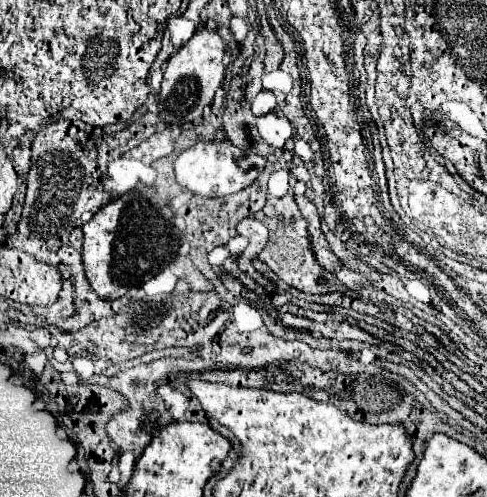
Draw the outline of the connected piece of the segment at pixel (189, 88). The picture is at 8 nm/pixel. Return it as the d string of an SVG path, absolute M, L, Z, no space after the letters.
M203 25L199 31L193 33L193 37L177 49L173 57L165 63L163 71L163 83L159 93L159 117L165 123L171 125L183 125L187 121L197 123L203 115L203 107L213 101L215 91L223 83L223 55L225 55L227 43L217 35L215 29L209 29Z

